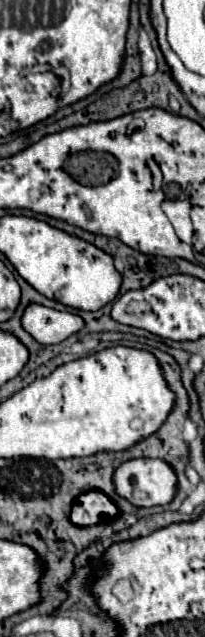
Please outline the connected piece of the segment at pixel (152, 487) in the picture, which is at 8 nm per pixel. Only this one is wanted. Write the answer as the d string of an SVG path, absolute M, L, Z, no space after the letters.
M135 458L121 464L113 476L119 496L135 506L167 506L177 496L173 466L155 458Z

